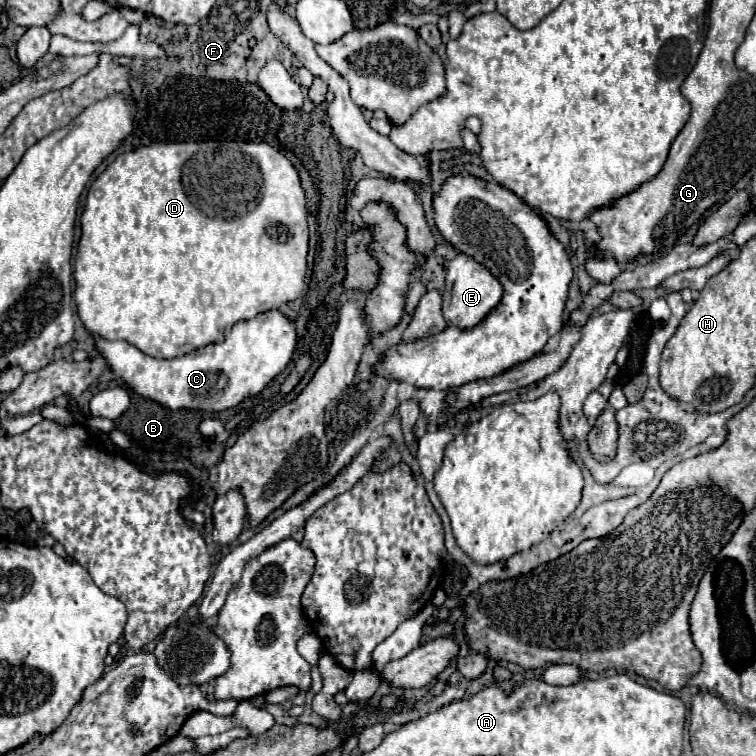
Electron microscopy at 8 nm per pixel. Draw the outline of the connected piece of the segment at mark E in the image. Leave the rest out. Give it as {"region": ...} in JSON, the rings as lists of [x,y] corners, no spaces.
{"region":[[[460,253],[448,267],[446,293],[450,293],[450,307],[444,303],[446,321],[450,325],[470,329],[470,327],[478,325],[500,303],[500,299],[504,295],[504,287],[482,263],[476,263],[476,259],[472,259],[470,255]]]}

